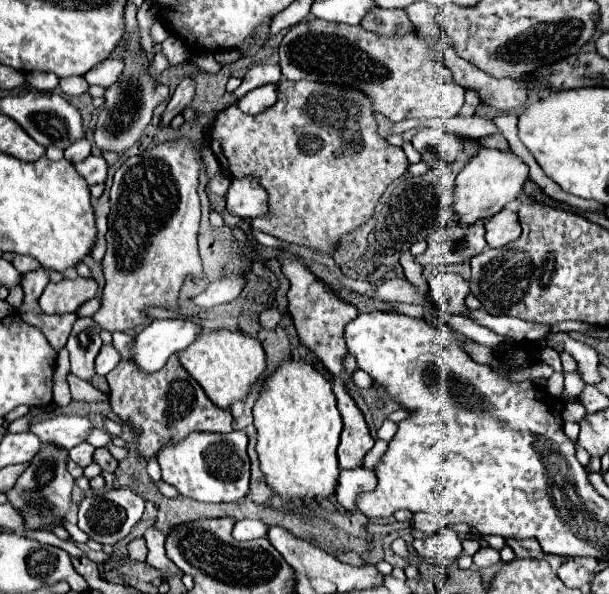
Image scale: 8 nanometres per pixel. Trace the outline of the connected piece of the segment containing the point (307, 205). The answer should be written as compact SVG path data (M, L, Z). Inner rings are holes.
M281 79L279 83L277 103L259 115L245 115L235 105L221 111L213 123L211 151L215 153L225 175L237 179L253 177L267 191L269 211L263 217L247 219L251 229L275 235L289 243L325 251L327 255L333 253L333 245L341 239L341 235L373 217L373 207L387 185L405 175L409 167L403 149L391 147L377 135L373 109L365 95L329 83L287 79Z

